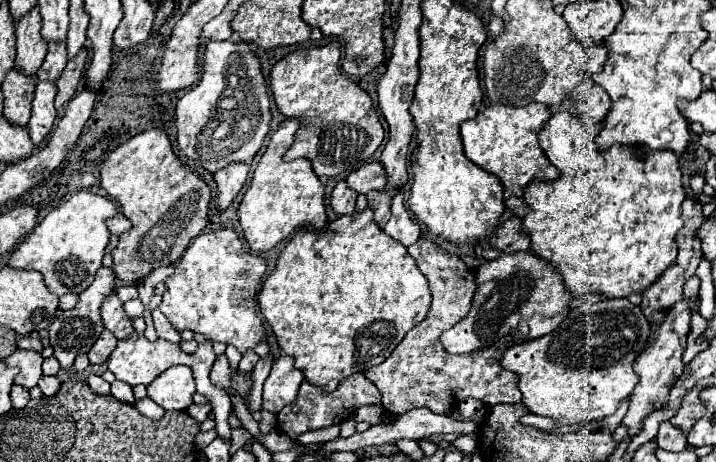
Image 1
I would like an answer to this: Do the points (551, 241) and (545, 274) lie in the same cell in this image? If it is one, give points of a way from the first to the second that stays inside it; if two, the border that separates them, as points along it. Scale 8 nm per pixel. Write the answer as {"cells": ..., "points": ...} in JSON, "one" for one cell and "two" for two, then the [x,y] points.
{"cells":"two","points":[[530,251],[536,253],[540,258],[547,260],[550,264],[555,265],[558,272],[563,276],[567,289],[575,297]]}

